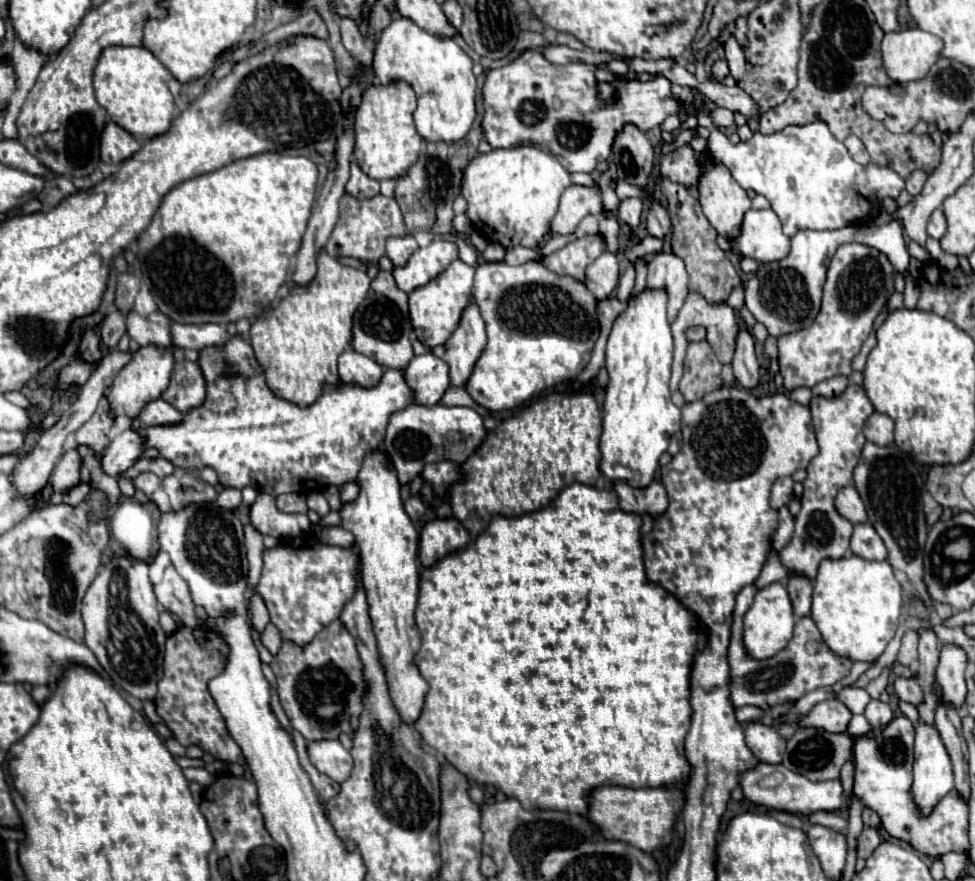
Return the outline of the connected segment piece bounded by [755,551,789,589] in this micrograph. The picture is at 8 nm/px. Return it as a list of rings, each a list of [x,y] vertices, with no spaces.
[[[771,551],[767,563],[765,563],[763,569],[761,569],[761,575],[759,575],[757,581],[755,581],[755,585],[757,585],[759,589],[763,589],[763,587],[767,587],[769,583],[775,583],[775,581],[785,583],[785,581],[787,581],[787,575],[789,575],[789,573],[787,573],[785,565],[781,563],[779,553],[777,553],[777,551]]]

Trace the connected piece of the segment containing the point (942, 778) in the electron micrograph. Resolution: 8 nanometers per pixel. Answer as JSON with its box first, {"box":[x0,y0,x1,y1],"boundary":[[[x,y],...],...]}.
{"box":[899,703,953,813],"boundary":[[[899,703],[901,711],[905,713],[905,717],[909,717],[909,721],[915,727],[915,763],[913,763],[913,799],[917,801],[917,807],[921,809],[921,813],[929,813],[929,809],[933,809],[933,805],[945,797],[945,793],[949,793],[953,789],[953,767],[951,767],[951,759],[949,753],[939,737],[939,731],[935,725],[927,725],[921,721],[917,707],[909,705],[909,703]]]}

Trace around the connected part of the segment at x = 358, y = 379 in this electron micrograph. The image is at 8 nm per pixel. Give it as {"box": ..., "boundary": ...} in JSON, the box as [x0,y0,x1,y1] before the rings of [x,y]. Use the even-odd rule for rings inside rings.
{"box":[339,347,383,387],"boundary":[[[347,347],[339,357],[339,377],[345,385],[373,387],[383,377],[383,367],[373,359]]]}

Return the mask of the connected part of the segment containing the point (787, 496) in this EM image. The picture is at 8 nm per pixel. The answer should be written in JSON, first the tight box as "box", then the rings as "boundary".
{"box":[771,477,793,509],"boundary":[[[781,477],[771,487],[771,505],[775,509],[779,509],[779,507],[783,507],[791,501],[791,495],[793,495],[793,479],[791,477]]]}

